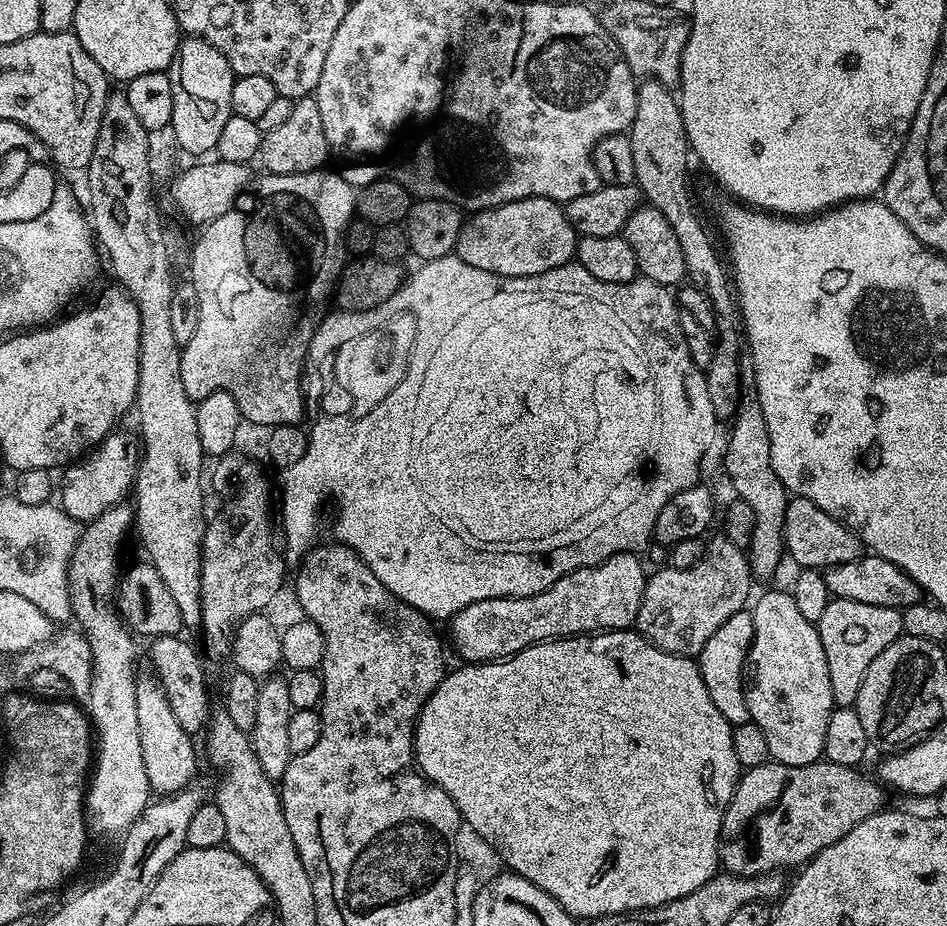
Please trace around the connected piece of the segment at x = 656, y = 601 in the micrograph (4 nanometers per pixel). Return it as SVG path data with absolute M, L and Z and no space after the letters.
M717 534L712 541L707 541L703 558L694 566L686 570L664 566L661 572L653 576L651 573L645 579L635 631L654 647L673 652L675 656L699 657L702 646L706 646L714 630L718 630L730 614L745 611L753 595L752 582L754 575L745 549L730 542L727 536Z

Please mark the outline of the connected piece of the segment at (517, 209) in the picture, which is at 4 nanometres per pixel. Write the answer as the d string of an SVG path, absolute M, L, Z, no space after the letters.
M531 196L500 204L497 208L482 208L473 211L469 216L472 217L469 220L467 217L461 223L454 254L459 260L466 262L466 266L474 266L474 270L486 270L499 276L533 276L563 264L573 263L578 233L570 226L563 207L557 201Z

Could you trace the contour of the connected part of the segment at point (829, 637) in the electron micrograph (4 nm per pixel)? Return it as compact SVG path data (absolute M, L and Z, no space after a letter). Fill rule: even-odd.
M829 599L818 622L822 650L826 650L826 667L830 670L832 702L837 708L851 708L862 690L862 678L870 670L870 662L890 646L904 632L901 609L890 606L870 606L866 602Z

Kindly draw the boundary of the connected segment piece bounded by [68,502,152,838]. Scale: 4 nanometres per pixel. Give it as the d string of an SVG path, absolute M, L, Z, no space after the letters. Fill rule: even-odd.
M127 503L115 504L81 531L80 541L68 564L68 590L72 593L72 616L77 620L79 631L90 642L92 655L92 689L86 697L86 711L98 739L94 744L94 767L86 788L86 820L93 833L123 837L128 827L136 821L150 803L152 787L146 778L146 762L142 762L142 738L138 738L138 706L136 705L136 644L133 633L116 611L116 590L120 583L120 547L134 524L134 512Z

